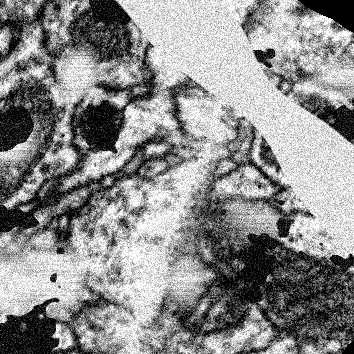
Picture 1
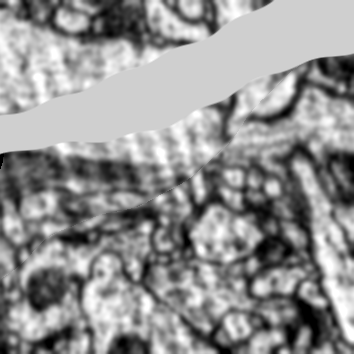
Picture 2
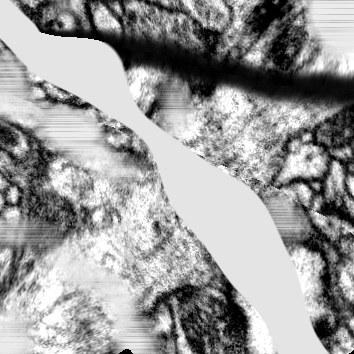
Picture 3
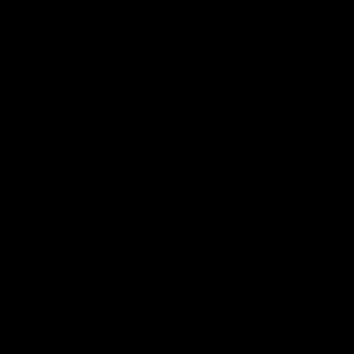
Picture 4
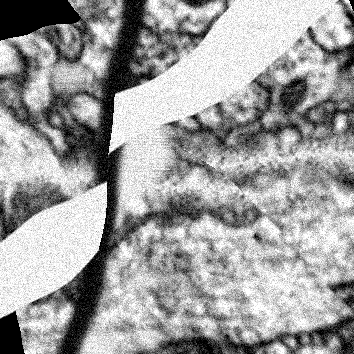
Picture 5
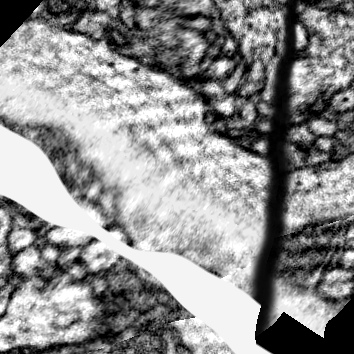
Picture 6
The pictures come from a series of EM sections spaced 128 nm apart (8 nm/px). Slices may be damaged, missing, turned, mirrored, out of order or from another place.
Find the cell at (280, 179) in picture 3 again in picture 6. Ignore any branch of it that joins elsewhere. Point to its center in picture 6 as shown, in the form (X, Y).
(66, 234)

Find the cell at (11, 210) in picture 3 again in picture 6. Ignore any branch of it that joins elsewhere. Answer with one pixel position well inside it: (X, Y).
(350, 259)

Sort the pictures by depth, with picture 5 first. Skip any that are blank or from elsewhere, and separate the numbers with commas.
5, 6, 3, 2, 1

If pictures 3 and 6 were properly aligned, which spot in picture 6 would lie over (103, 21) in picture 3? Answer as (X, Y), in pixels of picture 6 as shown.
(306, 32)

